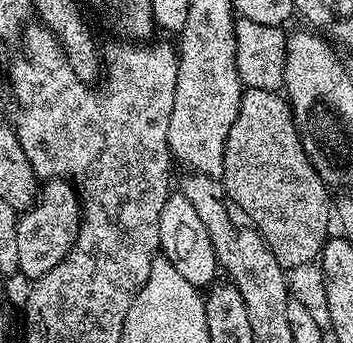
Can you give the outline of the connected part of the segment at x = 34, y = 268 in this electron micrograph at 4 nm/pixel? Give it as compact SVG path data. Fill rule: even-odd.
M48 179L42 187L37 205L24 211L19 217L16 226L18 235L18 257L21 276L34 282L42 278L47 272L55 268L60 260L74 246L81 226L81 205L78 191L68 179Z

